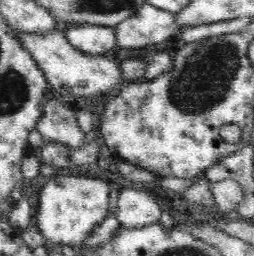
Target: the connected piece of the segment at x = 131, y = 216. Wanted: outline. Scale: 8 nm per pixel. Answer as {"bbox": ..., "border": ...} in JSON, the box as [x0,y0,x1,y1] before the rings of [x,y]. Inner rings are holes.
{"bbox":[115,187,161,229],"border":[[[147,187],[121,188],[115,208],[117,220],[127,229],[157,223],[161,208]]]}

